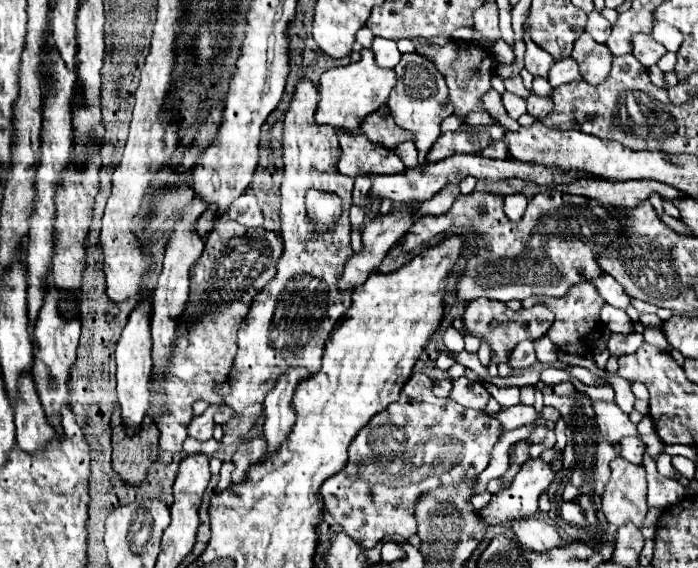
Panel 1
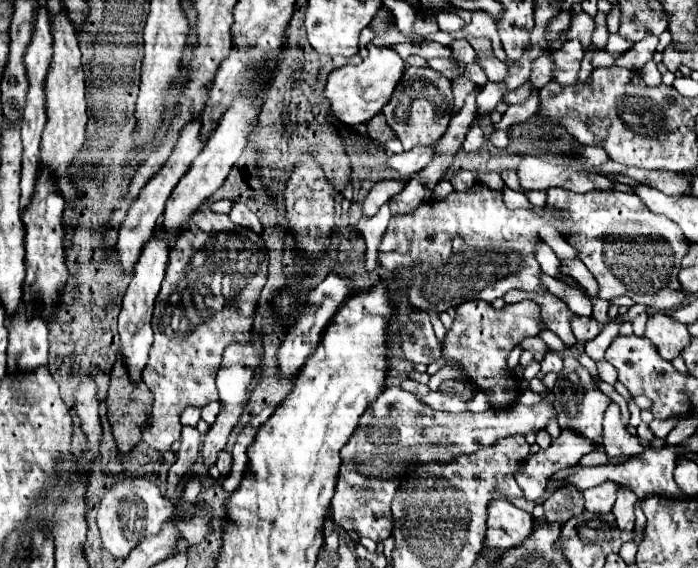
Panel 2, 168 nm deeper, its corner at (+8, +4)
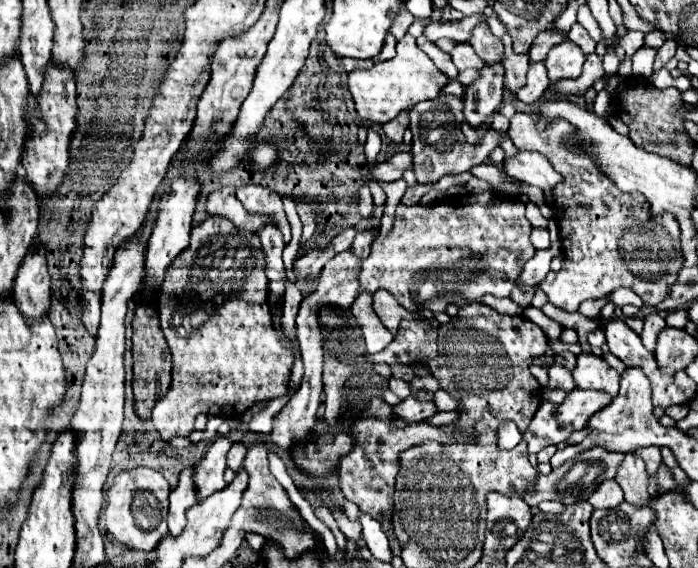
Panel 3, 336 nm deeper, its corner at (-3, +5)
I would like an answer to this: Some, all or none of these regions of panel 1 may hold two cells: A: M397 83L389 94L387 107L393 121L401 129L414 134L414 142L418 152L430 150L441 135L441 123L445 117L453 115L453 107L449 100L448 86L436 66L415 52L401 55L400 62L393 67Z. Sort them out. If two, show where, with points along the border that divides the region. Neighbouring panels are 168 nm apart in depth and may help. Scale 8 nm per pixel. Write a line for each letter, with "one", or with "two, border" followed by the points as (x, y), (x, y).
A: one

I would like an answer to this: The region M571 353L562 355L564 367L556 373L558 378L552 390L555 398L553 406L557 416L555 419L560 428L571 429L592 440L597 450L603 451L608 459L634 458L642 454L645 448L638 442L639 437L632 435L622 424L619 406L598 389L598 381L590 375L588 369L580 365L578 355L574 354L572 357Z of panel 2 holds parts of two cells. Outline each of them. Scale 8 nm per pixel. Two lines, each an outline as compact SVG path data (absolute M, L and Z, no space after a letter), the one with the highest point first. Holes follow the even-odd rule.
M568 352L562 355L563 366L556 375L555 388L552 390L554 395L554 410L556 411L556 420L560 428L571 429L573 432L580 433L581 436L592 440L598 451L604 450L603 440L603 417L605 409L611 404L610 397L607 397L598 389L598 381L590 375L588 369L585 369L577 359L576 354L570 355Z
M611 402L605 409L603 417L603 452L608 459L620 459L620 457L635 457L645 451L640 445L639 437L632 435L623 425L620 408Z

